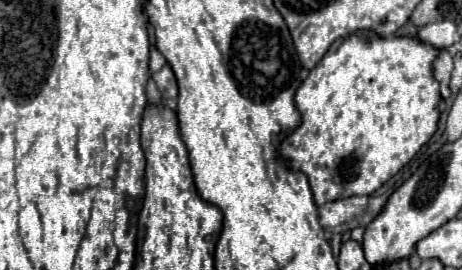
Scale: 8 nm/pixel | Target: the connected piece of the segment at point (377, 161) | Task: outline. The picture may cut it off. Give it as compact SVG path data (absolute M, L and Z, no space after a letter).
M360 31L354 33L346 39L338 39L336 43L332 43L332 47L328 49L328 53L322 57L322 61L310 71L310 75L304 79L304 83L298 87L296 91L296 107L302 115L302 125L290 135L286 137L286 141L280 145L280 155L284 159L290 161L290 167L294 171L302 171L306 173L308 181L310 181L310 189L314 193L316 205L324 205L326 201L336 201L338 197L350 197L350 195L372 195L378 187L382 187L388 179L392 179L418 151L424 143L430 141L430 137L436 133L438 129L438 119L440 119L440 83L434 77L434 61L438 57L440 49L426 45L424 41L420 41L418 37L408 37L408 35L392 35L392 37L382 37L374 31Z

